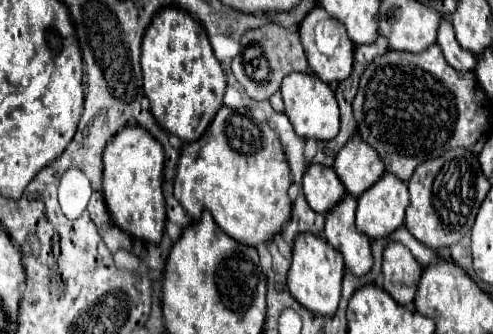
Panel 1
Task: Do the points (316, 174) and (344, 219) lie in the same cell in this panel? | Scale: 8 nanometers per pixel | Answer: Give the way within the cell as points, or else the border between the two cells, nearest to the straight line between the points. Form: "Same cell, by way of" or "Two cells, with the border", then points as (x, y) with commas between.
Two cells, with the border (325, 215), (329, 214), (330, 210), (333, 210), (334, 206), (337, 206), (348, 194)

